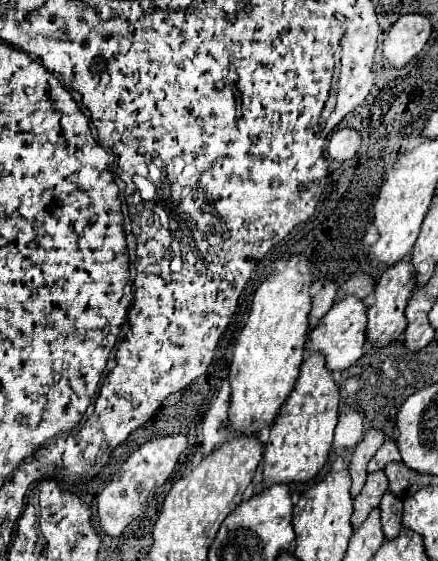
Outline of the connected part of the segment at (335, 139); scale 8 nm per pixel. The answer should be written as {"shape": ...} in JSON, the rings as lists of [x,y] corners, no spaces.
{"shape":[[[341,128],[329,138],[329,156],[337,162],[351,160],[361,146],[361,136],[353,128]]]}

